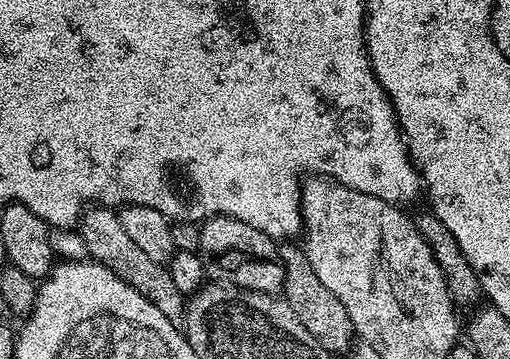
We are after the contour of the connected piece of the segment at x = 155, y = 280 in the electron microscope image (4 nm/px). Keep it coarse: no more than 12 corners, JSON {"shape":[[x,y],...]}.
{"shape":[[92,205],[78,223],[84,248],[137,288],[157,312],[184,321],[185,296],[149,260],[114,209]]}

